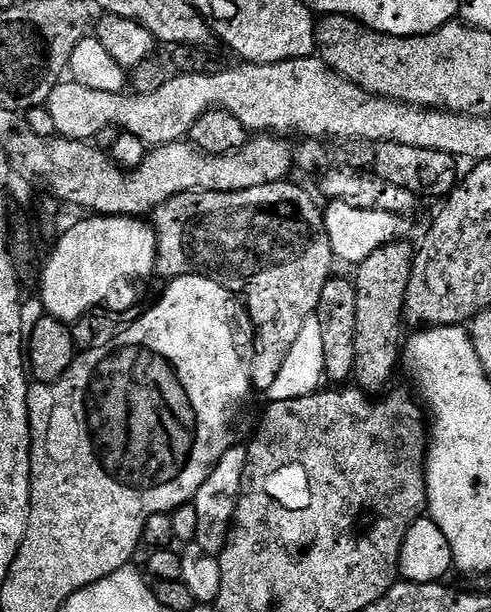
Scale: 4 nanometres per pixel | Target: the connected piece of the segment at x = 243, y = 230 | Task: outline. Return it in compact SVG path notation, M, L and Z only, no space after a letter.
M291 180L281 182L270 182L257 188L245 188L237 192L205 192L204 190L194 190L188 194L178 194L153 211L153 229L155 232L155 243L157 244L157 256L155 257L155 274L163 277L163 280L180 278L186 274L200 274L217 284L221 284L229 293L240 299L247 308L251 316L251 322L255 326L255 355L251 358L251 385L256 391L270 392L273 388L273 380L277 380L277 372L285 364L285 356L293 349L293 344L297 340L297 335L301 328L305 328L305 320L312 317L318 311L321 304L321 288L333 277L334 266L337 266L337 259L333 248L329 244L327 229L323 226L323 213L320 207L315 207L315 202L299 186L294 186Z

